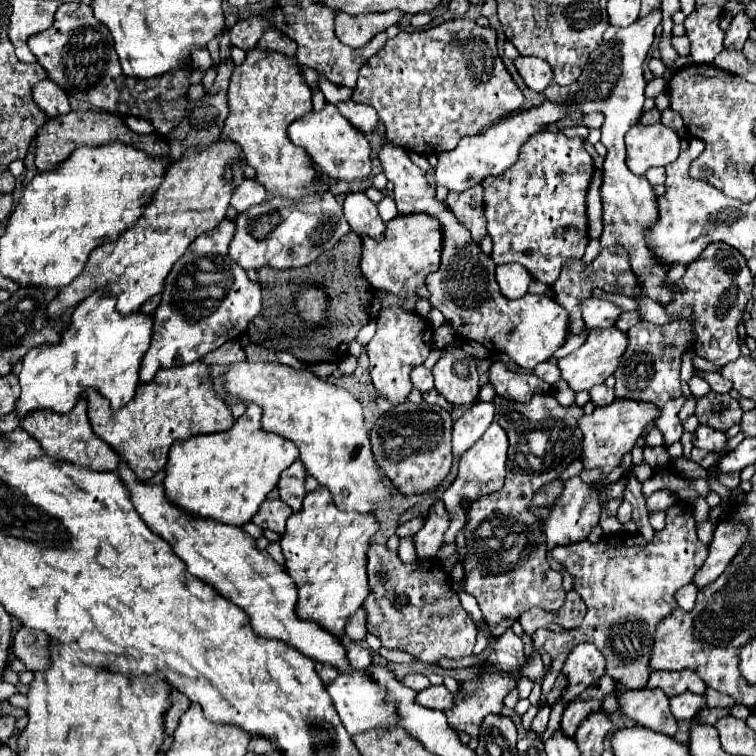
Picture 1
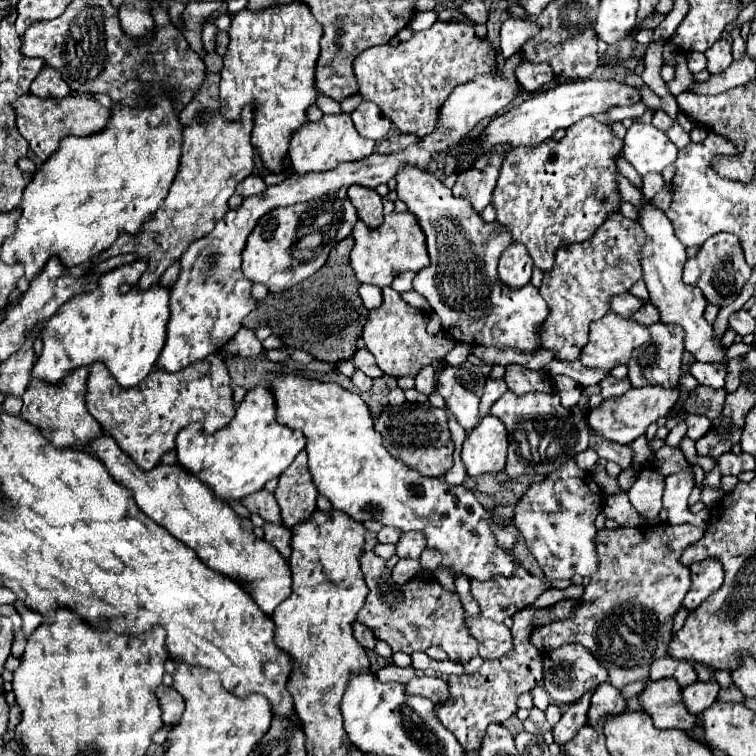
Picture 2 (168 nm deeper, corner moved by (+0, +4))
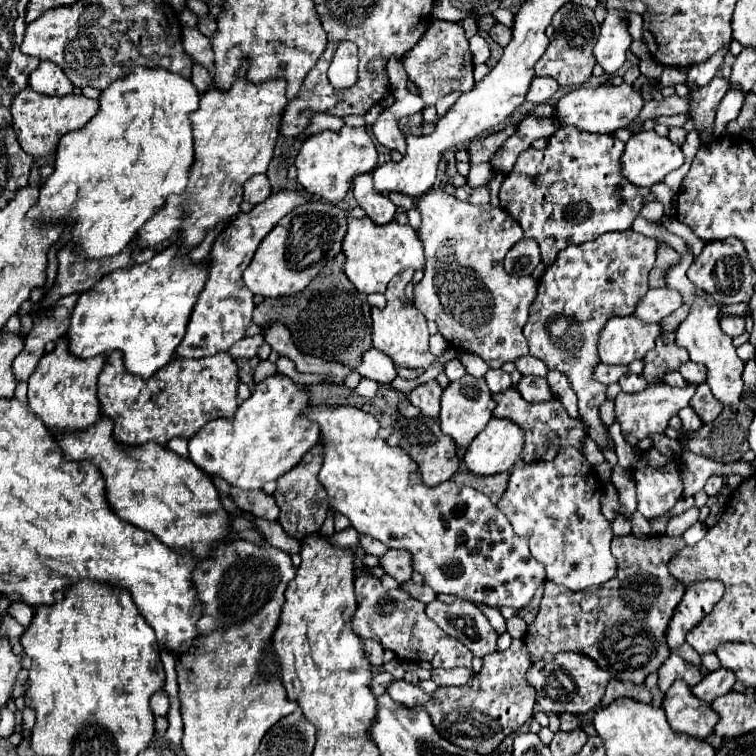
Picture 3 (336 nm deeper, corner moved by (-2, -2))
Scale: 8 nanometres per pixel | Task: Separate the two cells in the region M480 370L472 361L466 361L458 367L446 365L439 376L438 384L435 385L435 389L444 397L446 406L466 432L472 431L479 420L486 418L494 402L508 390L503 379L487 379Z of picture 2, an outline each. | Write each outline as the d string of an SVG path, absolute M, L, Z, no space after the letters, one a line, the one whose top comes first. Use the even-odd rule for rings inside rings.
M472 361L458 367L446 365L435 385L435 389L444 397L446 406L466 432L472 431L479 422L479 404L487 381L480 370Z
M487 379L483 395L479 404L479 420L483 420L489 415L489 411L494 402L508 390L508 386L503 379Z

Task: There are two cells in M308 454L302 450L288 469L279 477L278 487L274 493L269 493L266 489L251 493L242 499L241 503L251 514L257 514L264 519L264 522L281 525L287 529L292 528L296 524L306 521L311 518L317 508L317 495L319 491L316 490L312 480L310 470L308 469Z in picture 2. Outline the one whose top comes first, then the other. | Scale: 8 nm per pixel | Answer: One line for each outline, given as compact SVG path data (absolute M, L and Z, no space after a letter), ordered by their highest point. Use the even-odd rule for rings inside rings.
M302 450L280 475L273 493L281 509L281 522L287 529L311 518L317 508L319 491L314 486L307 462L308 454Z
M266 489L245 496L241 503L251 514L260 515L264 522L281 525L280 506L276 502L275 495Z

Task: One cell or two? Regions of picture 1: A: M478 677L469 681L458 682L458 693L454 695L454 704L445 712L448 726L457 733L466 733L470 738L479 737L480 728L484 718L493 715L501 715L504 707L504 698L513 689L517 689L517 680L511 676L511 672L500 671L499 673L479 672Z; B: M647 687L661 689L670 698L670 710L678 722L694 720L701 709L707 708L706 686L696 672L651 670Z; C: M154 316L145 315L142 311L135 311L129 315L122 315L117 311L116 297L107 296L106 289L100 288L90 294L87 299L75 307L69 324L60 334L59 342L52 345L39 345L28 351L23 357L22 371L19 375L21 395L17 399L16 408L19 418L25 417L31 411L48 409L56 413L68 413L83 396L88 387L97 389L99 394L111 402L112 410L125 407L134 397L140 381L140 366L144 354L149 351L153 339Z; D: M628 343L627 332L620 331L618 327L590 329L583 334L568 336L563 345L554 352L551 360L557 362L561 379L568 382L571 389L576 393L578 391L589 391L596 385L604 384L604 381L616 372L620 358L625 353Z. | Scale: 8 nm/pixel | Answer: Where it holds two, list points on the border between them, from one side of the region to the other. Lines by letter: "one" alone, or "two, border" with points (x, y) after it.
A: one
B: two, border (703, 695), (685, 691), (675, 694), (670, 698)
C: one
D: two, border (586, 331), (585, 341), (579, 347), (556, 361)

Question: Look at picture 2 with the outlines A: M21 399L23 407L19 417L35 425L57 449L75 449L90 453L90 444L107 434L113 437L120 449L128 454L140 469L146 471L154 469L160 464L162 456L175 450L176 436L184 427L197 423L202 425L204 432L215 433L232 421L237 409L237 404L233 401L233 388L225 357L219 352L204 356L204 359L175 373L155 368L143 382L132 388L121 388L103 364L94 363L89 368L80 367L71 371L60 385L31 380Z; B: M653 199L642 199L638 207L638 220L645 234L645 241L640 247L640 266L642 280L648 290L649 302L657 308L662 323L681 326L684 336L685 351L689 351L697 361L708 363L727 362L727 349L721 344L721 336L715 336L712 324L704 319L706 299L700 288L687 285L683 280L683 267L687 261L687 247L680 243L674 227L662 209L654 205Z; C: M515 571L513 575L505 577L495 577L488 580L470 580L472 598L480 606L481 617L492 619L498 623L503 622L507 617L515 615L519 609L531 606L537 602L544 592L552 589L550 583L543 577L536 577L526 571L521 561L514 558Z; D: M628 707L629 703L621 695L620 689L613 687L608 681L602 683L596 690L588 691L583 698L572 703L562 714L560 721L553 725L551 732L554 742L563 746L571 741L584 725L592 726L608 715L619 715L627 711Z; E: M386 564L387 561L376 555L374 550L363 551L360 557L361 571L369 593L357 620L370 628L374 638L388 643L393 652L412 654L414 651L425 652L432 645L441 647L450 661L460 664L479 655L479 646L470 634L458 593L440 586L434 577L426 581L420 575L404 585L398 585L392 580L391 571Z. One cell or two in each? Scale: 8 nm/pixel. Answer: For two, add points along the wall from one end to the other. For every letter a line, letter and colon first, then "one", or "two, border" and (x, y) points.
A: two, border (89, 368), (84, 397), (85, 407), (101, 426), (104, 434)
B: one
C: one
D: two, border (593, 691), (586, 713), (587, 723)
E: one

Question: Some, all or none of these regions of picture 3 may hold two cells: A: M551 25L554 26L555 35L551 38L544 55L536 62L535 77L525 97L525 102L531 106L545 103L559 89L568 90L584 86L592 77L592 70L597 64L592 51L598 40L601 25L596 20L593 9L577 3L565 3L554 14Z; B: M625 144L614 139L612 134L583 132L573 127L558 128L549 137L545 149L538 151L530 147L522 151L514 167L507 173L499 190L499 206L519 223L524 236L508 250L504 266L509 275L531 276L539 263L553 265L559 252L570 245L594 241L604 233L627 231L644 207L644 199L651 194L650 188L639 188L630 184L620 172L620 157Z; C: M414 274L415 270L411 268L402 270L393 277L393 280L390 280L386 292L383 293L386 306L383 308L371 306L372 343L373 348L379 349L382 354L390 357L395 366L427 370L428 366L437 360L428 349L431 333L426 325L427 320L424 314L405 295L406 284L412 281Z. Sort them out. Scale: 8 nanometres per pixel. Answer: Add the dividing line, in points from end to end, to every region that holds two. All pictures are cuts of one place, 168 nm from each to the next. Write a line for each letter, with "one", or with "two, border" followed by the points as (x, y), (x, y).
A: two, border (535, 76), (549, 76), (557, 82), (560, 88)
B: two, border (524, 236), (531, 237), (537, 243), (542, 262)
C: one

